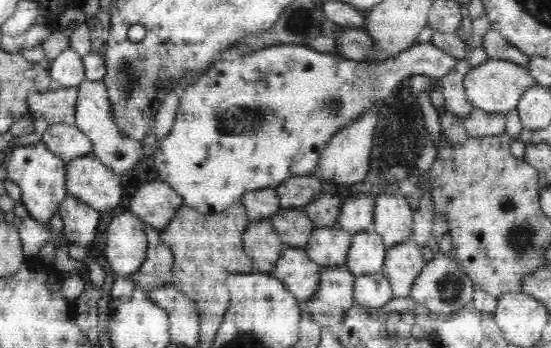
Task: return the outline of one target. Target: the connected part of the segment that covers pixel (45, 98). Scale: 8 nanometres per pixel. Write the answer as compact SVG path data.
M54 87L28 96L28 115L36 120L42 116L48 123L75 124L78 87Z

